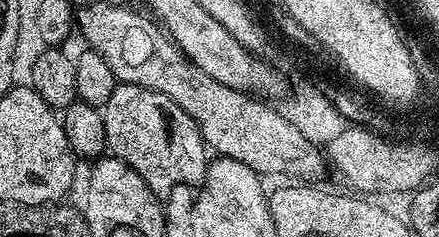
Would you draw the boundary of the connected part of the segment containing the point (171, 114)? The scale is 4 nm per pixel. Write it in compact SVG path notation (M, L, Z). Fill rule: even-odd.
M119 83L101 112L107 149L131 167L154 193L165 195L178 185L202 185L209 164L209 150L193 119L189 119L173 99L152 89Z

